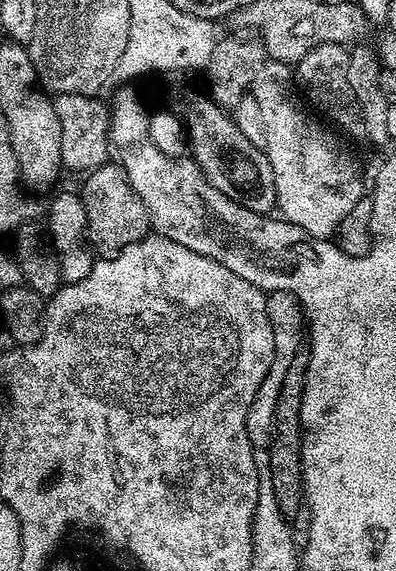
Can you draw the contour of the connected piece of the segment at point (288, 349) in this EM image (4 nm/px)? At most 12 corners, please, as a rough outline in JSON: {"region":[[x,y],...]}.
{"region":[[268,293],[274,359],[246,411],[254,447],[272,438],[274,406],[290,359],[306,341],[304,306]]}

